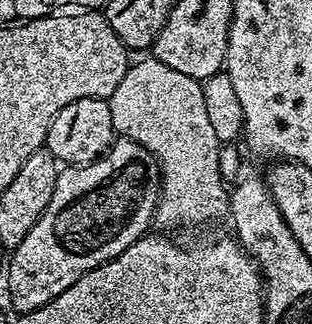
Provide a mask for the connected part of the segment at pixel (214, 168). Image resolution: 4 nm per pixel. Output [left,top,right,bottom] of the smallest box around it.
[109,58,229,232]

